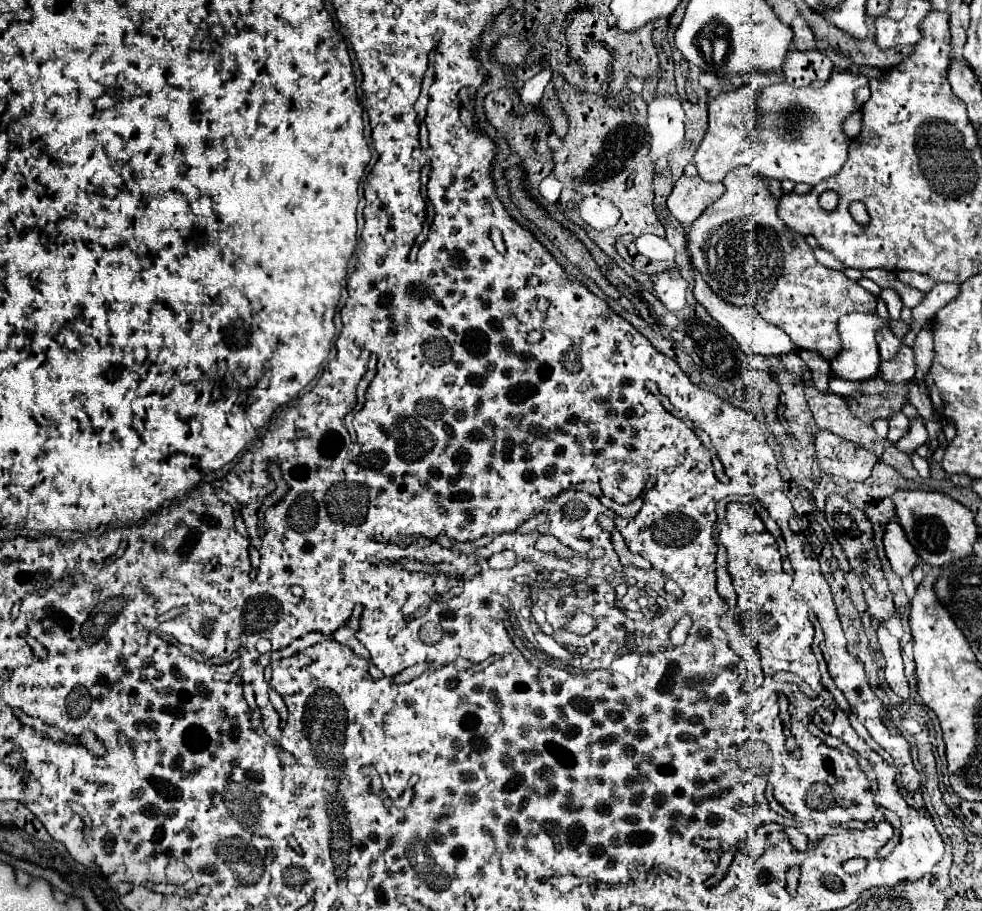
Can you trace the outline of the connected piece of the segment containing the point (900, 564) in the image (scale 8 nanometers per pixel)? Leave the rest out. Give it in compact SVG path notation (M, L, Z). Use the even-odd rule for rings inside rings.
M892 519L886 525L884 547L886 547L886 557L892 565L892 571L898 577L906 577L914 569L914 565L920 561L916 555L916 549L906 539L906 533L904 533L902 525L898 523L898 519Z

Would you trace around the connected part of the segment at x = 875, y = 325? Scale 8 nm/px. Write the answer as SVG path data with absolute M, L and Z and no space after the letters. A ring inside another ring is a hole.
M850 313L850 315L842 315L838 319L838 335L842 341L842 351L832 359L832 371L838 377L848 379L848 381L864 381L878 373L882 359L880 359L878 345L876 345L876 331L880 327L888 327L888 323L884 319L880 319L878 315Z

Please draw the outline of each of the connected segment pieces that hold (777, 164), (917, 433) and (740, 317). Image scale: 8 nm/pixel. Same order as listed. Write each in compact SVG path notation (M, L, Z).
M834 73L830 81L822 87L792 87L790 83L780 83L780 85L770 85L762 89L758 95L758 107L760 107L760 121L754 121L754 113L750 105L756 101L756 95L752 93L750 87L740 87L728 93L722 93L714 97L708 103L708 129L698 145L698 151L694 153L694 163L698 169L698 175L704 181L716 183L722 181L724 175L740 165L750 165L756 173L766 175L776 181L790 179L794 183L808 183L808 185L818 185L820 181L836 175L842 165L844 165L844 151L850 145L850 139L842 131L842 121L854 113L856 101L854 101L854 91L860 85L866 85L868 79L864 75L852 75L852 73Z
M912 421L910 433L904 439L900 439L896 443L896 447L904 453L912 453L912 451L916 451L916 447L924 445L926 441L928 441L928 431L924 427L924 421Z
M694 271L694 281L696 281L694 297L698 299L698 303L704 305L704 309L738 341L738 345L742 347L744 353L770 357L770 355L784 355L784 353L790 353L794 349L794 343L788 339L788 335L784 331L780 331L780 327L774 327L772 323L764 321L754 307L736 307L736 305L720 299L718 295L714 295L710 291L710 287L704 283L704 279L698 271Z

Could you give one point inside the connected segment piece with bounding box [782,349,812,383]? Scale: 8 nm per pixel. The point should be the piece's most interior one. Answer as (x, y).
(794, 364)

